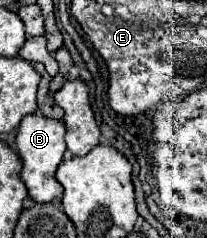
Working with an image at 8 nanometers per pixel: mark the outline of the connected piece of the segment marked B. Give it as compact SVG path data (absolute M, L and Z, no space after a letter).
M30 113L22 119L22 123L18 125L18 133L16 133L16 149L22 157L22 181L28 187L28 193L34 201L38 203L48 203L54 199L62 197L62 185L56 179L56 169L64 157L66 151L66 143L64 143L64 121L62 119L52 119L46 117L42 113Z

